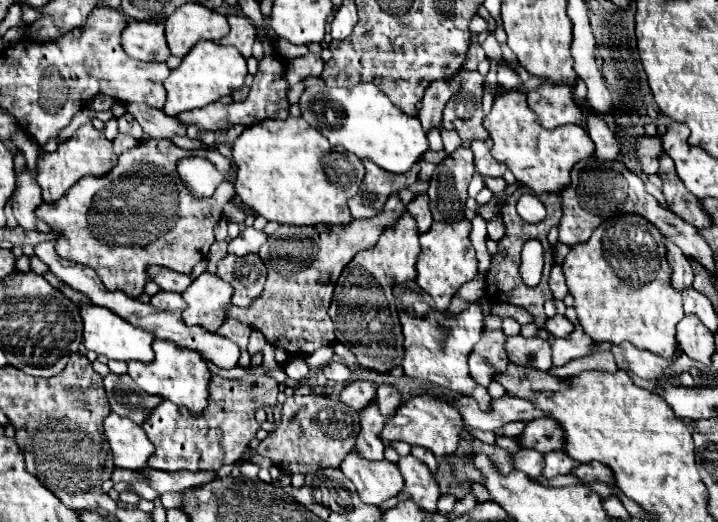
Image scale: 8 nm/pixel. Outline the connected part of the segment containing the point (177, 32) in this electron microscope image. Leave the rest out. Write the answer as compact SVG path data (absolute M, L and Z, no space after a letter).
M198 2L176 8L176 12L168 16L164 26L168 48L174 56L180 58L186 56L196 42L200 40L218 42L230 30L224 14L208 10Z

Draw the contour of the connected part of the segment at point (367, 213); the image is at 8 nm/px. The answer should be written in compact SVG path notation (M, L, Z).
M362 160L362 164L366 168L366 174L360 192L352 200L348 200L348 208L354 218L376 216L390 194L408 188L412 182L416 182L418 176L418 164L414 164L408 170L408 174L400 174L400 176L394 176L392 172L384 172L380 166L372 164L370 160Z

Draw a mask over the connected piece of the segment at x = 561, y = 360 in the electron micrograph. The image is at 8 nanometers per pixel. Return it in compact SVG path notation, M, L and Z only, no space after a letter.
M576 324L574 332L570 336L552 340L552 364L564 366L566 362L570 362L574 358L588 356L594 346L596 344L592 344L592 340L588 340L588 336L584 336L584 330L580 328L580 324Z

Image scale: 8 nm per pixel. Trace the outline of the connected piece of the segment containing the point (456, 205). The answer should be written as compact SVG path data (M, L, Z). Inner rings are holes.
M460 146L456 152L446 156L430 180L428 196L430 210L438 222L456 222L464 218L468 184L474 176L474 154L470 148Z

